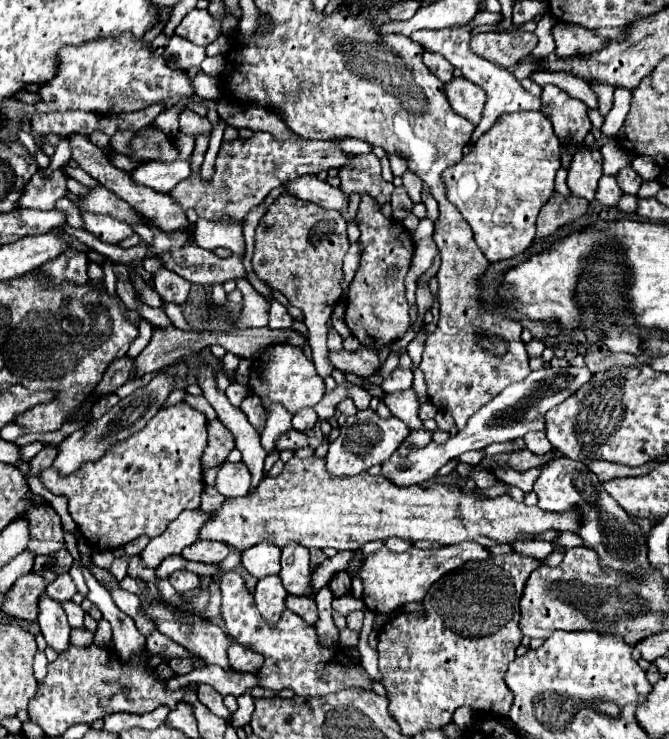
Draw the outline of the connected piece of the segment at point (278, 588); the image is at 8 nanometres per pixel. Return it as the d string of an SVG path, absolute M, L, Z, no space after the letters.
M266 576L262 580L258 580L256 584L256 592L254 592L254 602L262 614L262 618L270 624L276 626L276 622L280 620L282 612L284 612L284 598L288 596L286 588L282 586L278 576Z

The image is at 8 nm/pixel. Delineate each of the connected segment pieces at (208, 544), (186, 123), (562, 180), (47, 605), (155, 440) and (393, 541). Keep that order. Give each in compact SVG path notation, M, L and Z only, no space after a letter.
M198 540L192 546L184 548L182 556L196 562L222 562L228 556L230 548L224 542L212 542L212 540Z
M184 108L184 110L180 112L180 132L198 136L198 134L210 132L210 130L212 130L212 124L210 124L210 120L206 120L204 116L198 116L196 112L192 112L192 110L188 110L188 108Z
M560 167L555 177L555 191L563 196L569 196L570 194L570 190L568 188L568 185L566 184L567 174L567 170L563 167Z
M42 596L38 624L40 624L40 630L50 648L54 648L58 654L68 650L72 628L68 624L68 616L66 616L62 604L56 604L54 600L48 600L48 596Z
M180 402L176 406L162 408L152 420L148 420L148 424L142 430L112 446L98 462L86 464L86 468L80 468L80 472L74 472L68 478L58 478L58 472L54 468L46 468L40 474L40 480L50 492L68 496L68 512L92 546L100 550L120 548L142 534L150 538L160 536L166 530L166 526L174 518L178 518L182 510L186 508L194 510L200 506L200 494L204 490L202 454L206 446L208 446L206 416L188 406L186 402Z
M386 538L386 540L384 540L384 546L386 546L388 550L392 550L392 552L404 552L404 550L408 550L408 548L412 546L412 542L400 540L400 538Z

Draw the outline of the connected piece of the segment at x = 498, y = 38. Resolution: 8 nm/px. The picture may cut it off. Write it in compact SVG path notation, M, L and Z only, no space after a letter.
M480 32L472 36L470 48L492 64L510 68L524 60L536 42L538 38L532 32Z

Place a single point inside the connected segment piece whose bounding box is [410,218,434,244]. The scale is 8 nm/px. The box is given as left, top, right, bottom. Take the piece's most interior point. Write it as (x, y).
(425, 228)

